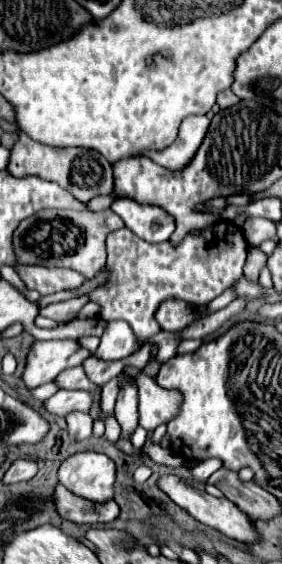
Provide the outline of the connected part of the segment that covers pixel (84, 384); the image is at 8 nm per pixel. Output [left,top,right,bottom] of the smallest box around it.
[56,367,100,393]

